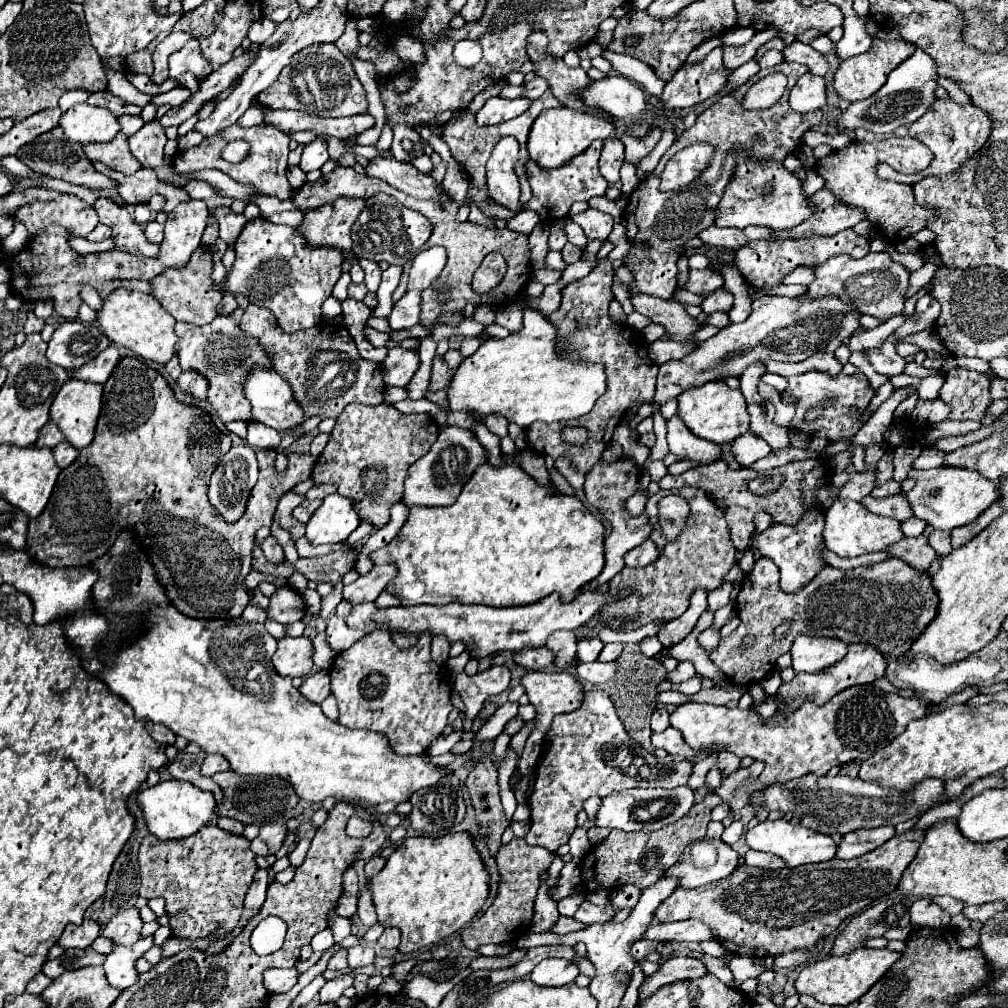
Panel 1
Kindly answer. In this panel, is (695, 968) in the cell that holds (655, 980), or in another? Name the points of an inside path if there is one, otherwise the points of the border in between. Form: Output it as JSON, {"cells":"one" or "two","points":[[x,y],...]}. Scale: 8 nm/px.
{"cells":"one","points":[[676,972]]}

